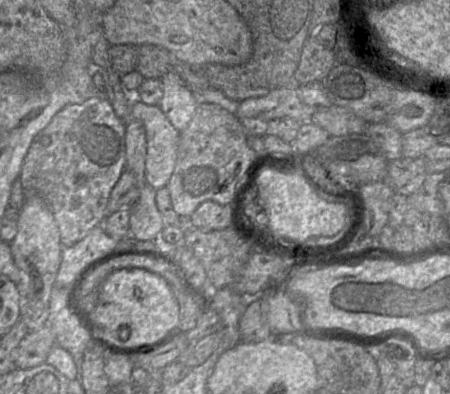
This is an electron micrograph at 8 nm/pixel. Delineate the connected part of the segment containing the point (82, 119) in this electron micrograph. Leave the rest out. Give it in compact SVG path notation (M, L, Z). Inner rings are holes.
M90 98L82 104L71 104L65 106L62 110L56 113L49 124L35 136L23 161L19 179L25 191L25 198L26 194L35 194L40 196L46 202L59 228L62 247L71 247L76 242L83 239L91 230L103 223L106 218L106 206L108 204L111 191L125 169L125 123L119 119L114 108L106 98Z

